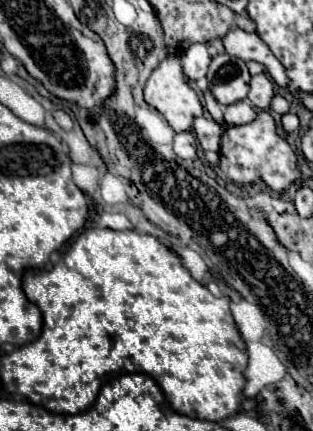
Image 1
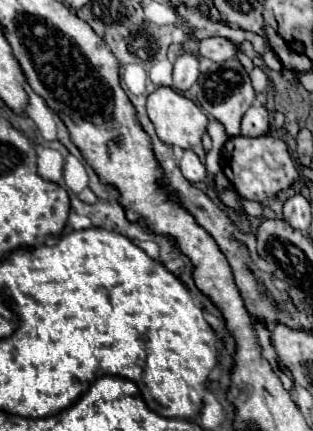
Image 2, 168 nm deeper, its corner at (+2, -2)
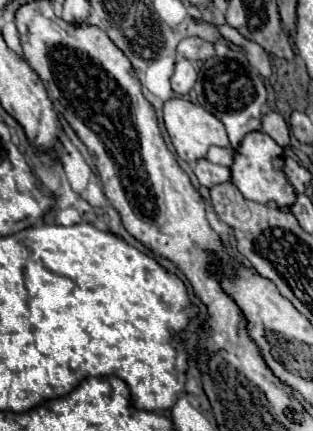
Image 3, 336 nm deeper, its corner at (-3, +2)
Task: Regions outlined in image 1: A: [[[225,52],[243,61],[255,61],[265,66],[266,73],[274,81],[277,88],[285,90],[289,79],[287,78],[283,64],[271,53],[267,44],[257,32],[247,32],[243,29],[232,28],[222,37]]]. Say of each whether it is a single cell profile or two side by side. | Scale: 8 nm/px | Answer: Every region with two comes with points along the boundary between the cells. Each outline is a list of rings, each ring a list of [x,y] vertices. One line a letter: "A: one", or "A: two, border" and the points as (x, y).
A: one

